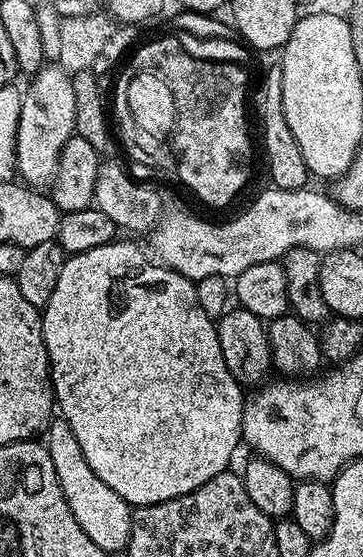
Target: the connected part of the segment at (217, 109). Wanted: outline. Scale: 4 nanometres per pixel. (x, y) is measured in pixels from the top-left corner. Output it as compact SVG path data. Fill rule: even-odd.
M163 36L157 37L156 45L150 45L148 40L143 43L147 49L139 53L137 57L131 57L135 60L135 65L139 65L139 69L145 69L149 74L157 75L161 79L165 79L165 83L169 83L169 91L173 91L173 103L175 104L175 132L173 134L173 161L179 164L179 177L183 180L183 185L196 197L199 201L204 201L207 205L212 205L213 208L219 209L222 205L227 205L243 188L247 185L247 180L251 177L251 137L247 134L247 113L249 117L249 89L247 93L247 73L242 64L233 62L207 62L201 59L193 58L187 54L180 52L179 45L174 41L166 41Z

